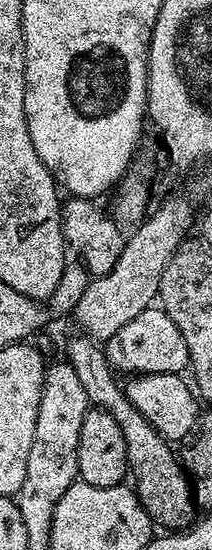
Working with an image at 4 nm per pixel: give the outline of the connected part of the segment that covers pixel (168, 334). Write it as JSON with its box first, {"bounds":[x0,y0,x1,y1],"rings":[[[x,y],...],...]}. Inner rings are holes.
{"bounds":[105,306,189,376],"rings":[[[159,306],[149,307],[141,314],[137,314],[137,318],[125,323],[117,334],[106,340],[105,351],[108,362],[119,374],[131,372],[127,374],[148,376],[149,374],[182,373],[189,364],[189,350],[185,346],[185,338],[181,338],[181,330],[177,330],[177,326],[173,326],[173,318],[169,318],[169,314],[165,314],[162,307]]]}

